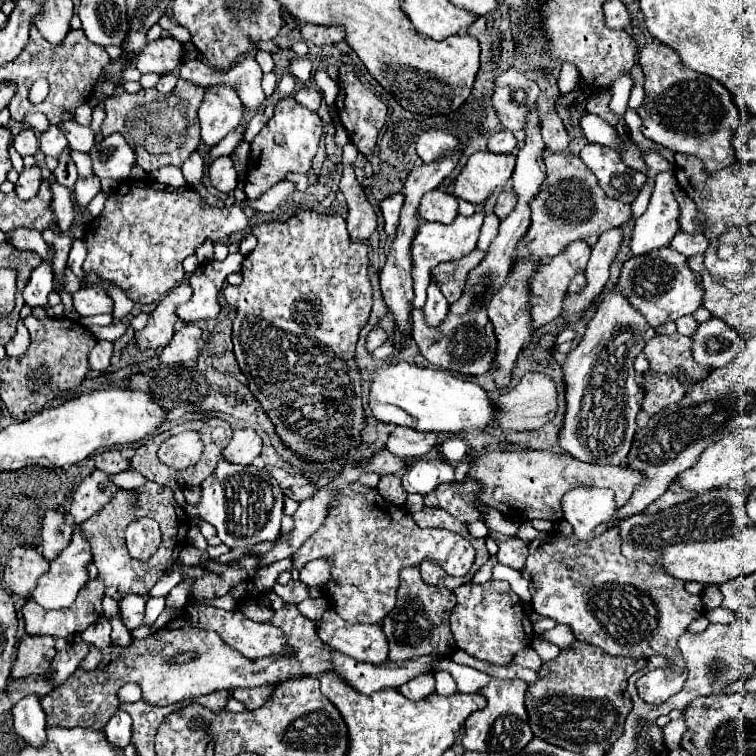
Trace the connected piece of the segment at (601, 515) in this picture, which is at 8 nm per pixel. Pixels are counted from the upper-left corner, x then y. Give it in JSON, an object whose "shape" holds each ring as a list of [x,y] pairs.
{"shape":[[[574,487],[562,497],[562,511],[574,537],[578,541],[590,541],[594,529],[614,517],[614,493],[598,487]]]}

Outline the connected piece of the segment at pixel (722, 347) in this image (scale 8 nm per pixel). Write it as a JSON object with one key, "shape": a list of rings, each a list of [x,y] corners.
{"shape":[[[716,317],[700,323],[698,331],[692,335],[694,361],[708,369],[718,369],[730,363],[742,345],[738,333]]]}

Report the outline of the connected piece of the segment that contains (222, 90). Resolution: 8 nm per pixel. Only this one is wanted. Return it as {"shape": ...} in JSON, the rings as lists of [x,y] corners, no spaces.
{"shape":[[[212,85],[198,107],[198,121],[202,127],[202,141],[214,147],[222,137],[238,127],[242,121],[242,101],[232,87]]]}

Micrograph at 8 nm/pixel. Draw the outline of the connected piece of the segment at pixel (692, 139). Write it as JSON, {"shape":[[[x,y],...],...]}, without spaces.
{"shape":[[[646,43],[644,47],[640,47],[638,51],[638,61],[642,65],[644,71],[644,103],[636,109],[636,113],[642,119],[642,133],[644,137],[668,147],[672,153],[688,153],[688,155],[696,155],[698,159],[702,159],[706,171],[720,171],[722,167],[728,167],[730,163],[736,161],[734,155],[734,147],[732,147],[732,137],[734,131],[738,131],[740,123],[746,119],[740,111],[740,107],[734,103],[732,95],[714,79],[690,71],[682,59],[678,57],[678,53],[666,45],[656,45],[656,43]]]}

